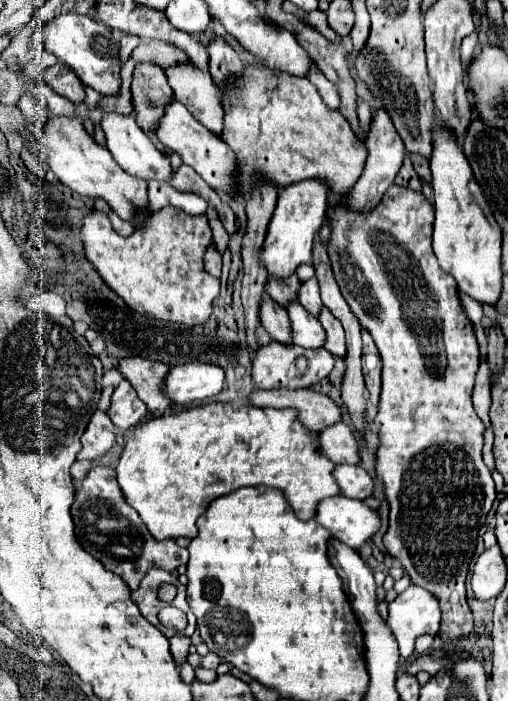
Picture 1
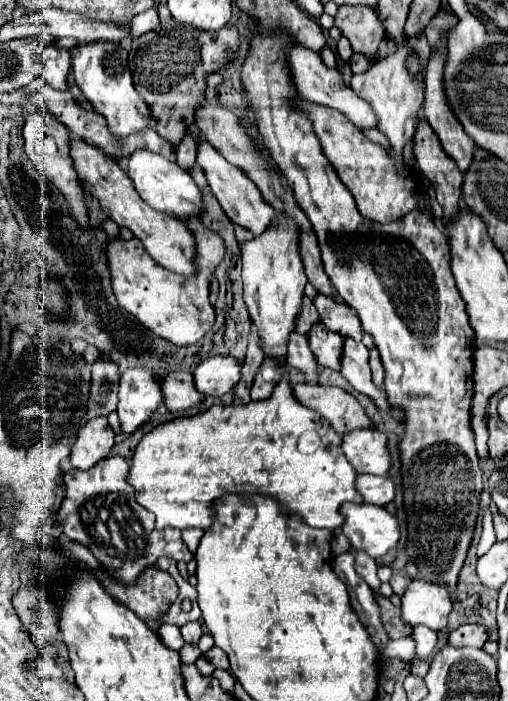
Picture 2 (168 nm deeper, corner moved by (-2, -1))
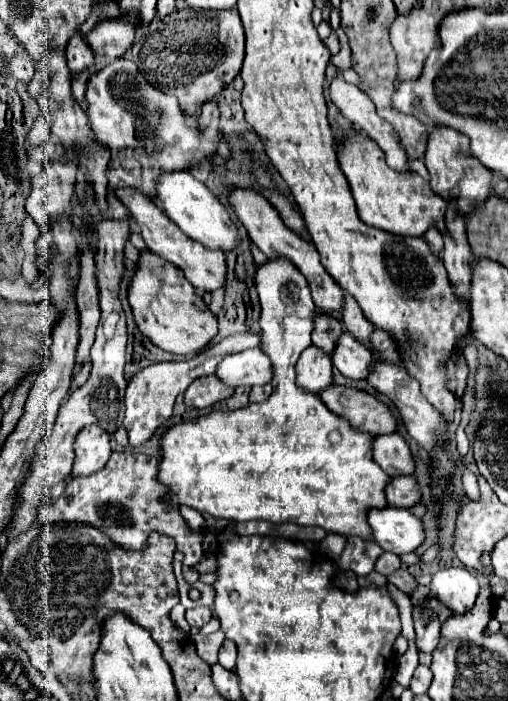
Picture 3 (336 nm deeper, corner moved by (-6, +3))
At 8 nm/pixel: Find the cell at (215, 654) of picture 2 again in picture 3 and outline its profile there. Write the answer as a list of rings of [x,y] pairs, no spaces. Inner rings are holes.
[[[225,639],[221,649],[219,649],[219,663],[225,669],[235,669],[235,661],[237,661],[237,647],[235,647],[233,641]]]

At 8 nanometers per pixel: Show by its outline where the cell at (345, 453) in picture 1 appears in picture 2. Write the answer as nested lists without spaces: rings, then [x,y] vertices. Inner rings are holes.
[[[359,429],[343,435],[343,453],[357,473],[389,475],[391,457],[387,435],[377,429]]]

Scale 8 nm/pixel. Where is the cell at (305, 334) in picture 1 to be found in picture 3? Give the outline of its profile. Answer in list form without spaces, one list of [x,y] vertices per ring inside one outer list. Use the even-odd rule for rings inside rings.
[[[343,333],[343,337],[339,337],[339,345],[335,345],[335,353],[331,353],[331,359],[345,377],[365,379],[375,357],[365,343],[357,341],[349,333]]]

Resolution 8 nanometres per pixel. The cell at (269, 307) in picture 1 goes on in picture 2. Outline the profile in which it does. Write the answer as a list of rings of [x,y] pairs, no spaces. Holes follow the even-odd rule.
[[[299,333],[291,337],[291,349],[287,349],[287,365],[293,369],[299,369],[305,377],[305,383],[317,383],[319,363],[313,351],[309,349],[309,341]]]

